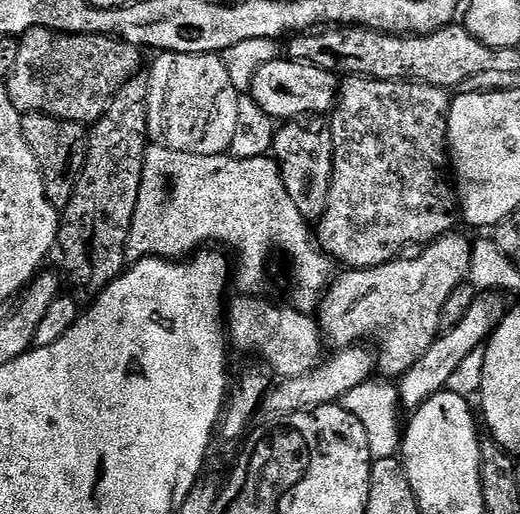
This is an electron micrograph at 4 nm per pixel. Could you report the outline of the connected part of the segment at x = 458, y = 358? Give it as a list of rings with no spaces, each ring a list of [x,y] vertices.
[[[479,293],[465,317],[457,323],[456,327],[444,330],[435,343],[429,345],[421,361],[417,361],[417,365],[413,365],[404,375],[398,376],[399,401],[404,412],[414,413],[421,404],[429,401],[429,397],[444,390],[449,377],[453,377],[457,365],[461,365],[461,361],[465,361],[469,353],[480,350],[486,344],[494,333],[495,327],[504,317],[503,299],[504,296],[499,293]]]

